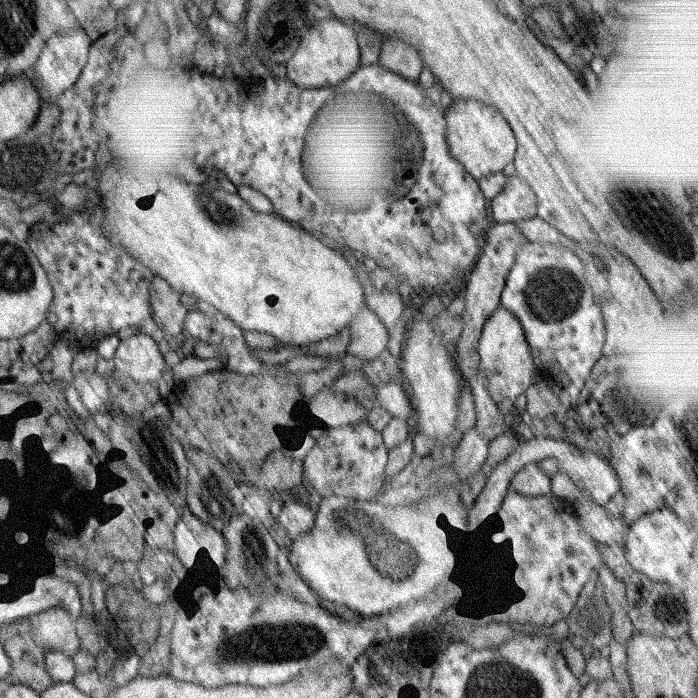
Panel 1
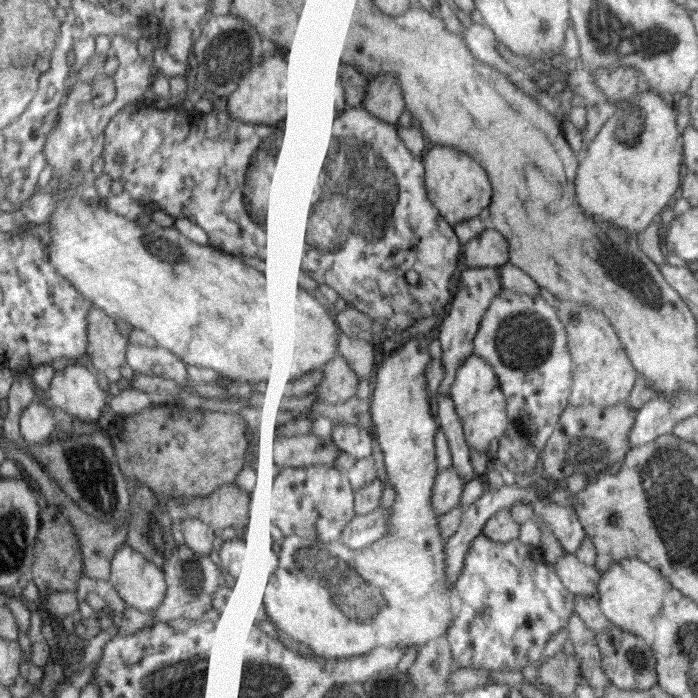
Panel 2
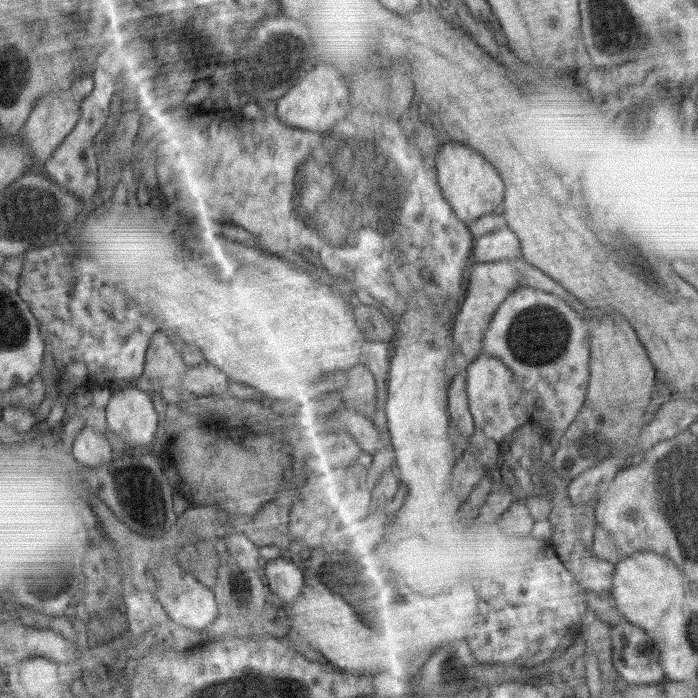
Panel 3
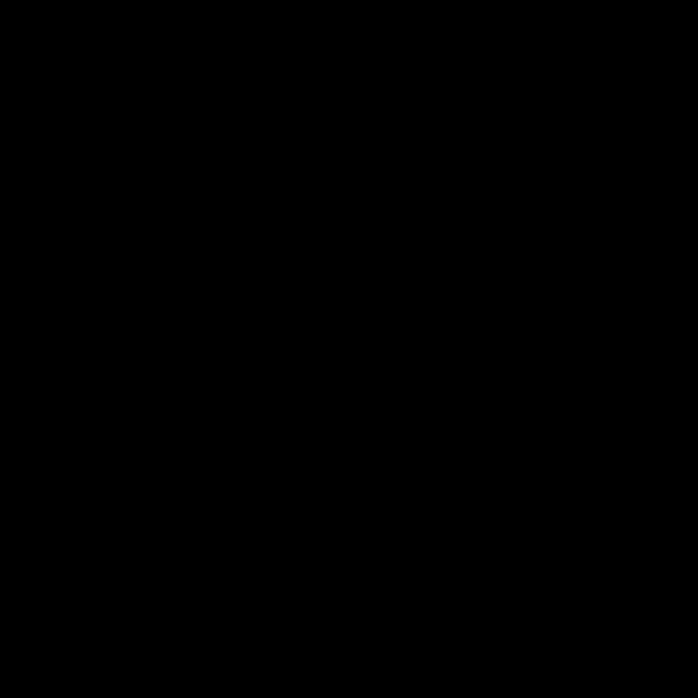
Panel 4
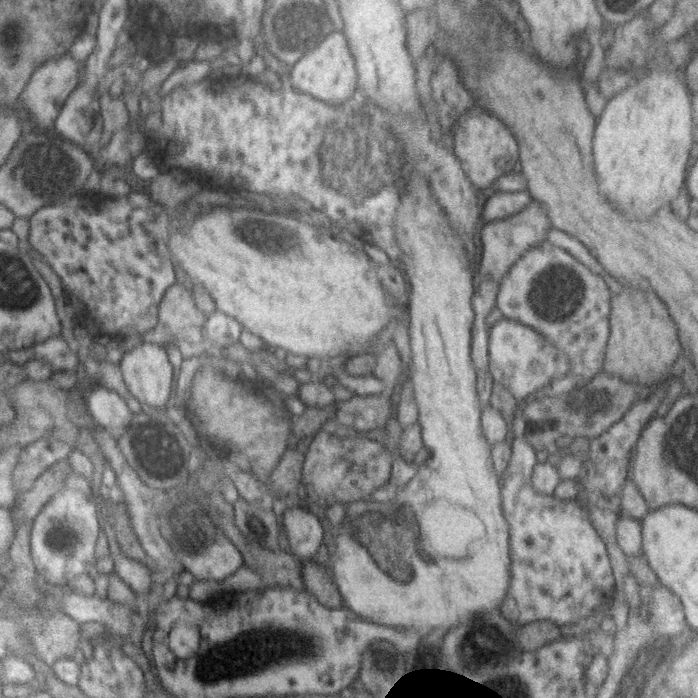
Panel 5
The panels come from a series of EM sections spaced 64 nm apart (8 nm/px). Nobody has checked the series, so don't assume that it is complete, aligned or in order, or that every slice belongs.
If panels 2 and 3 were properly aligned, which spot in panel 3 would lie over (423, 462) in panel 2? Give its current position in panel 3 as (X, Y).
(434, 458)

